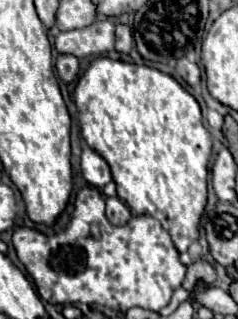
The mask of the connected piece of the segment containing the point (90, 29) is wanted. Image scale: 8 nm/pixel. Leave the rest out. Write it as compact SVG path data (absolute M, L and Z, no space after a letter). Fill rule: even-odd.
M97 20L91 26L61 32L55 38L55 48L61 54L73 54L77 58L101 56L113 50L115 24L111 20Z

